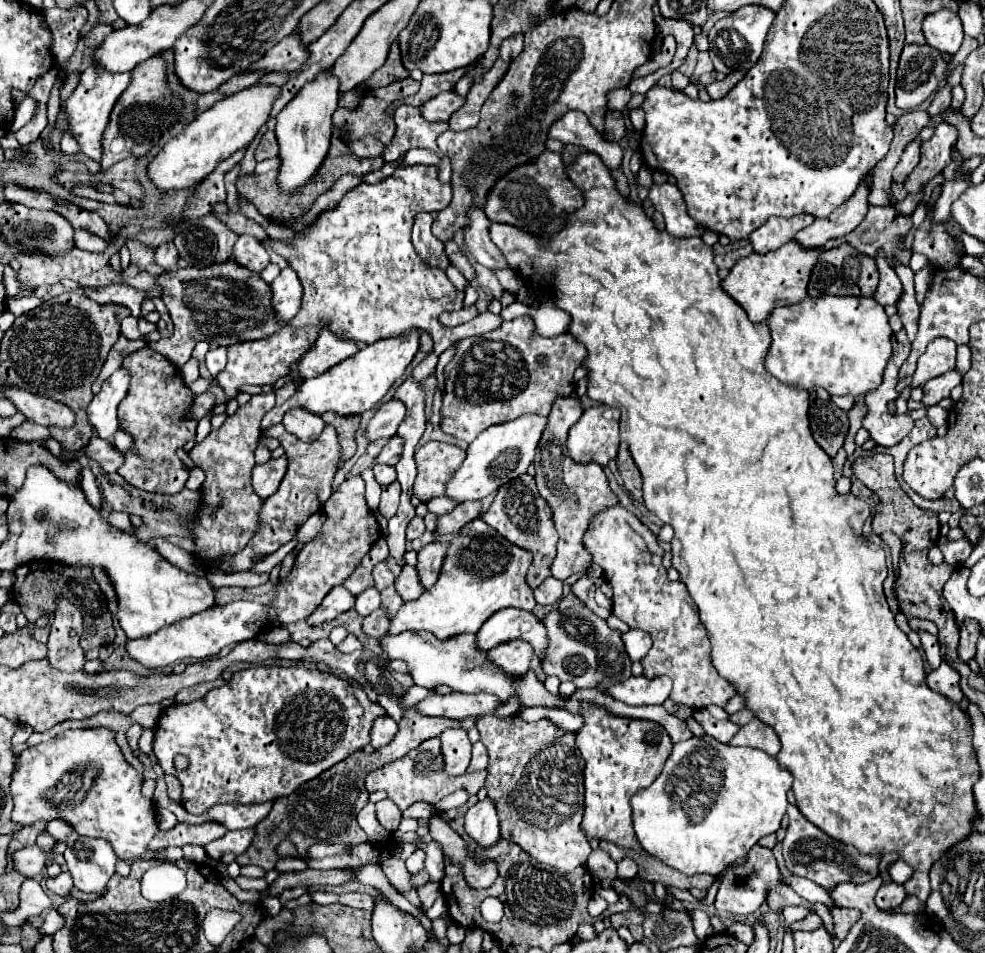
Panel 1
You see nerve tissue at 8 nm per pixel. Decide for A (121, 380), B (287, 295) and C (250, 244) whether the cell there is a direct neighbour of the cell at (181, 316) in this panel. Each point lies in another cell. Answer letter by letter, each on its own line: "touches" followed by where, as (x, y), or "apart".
A: apart
B: touches (272, 306)
C: touches (241, 266)

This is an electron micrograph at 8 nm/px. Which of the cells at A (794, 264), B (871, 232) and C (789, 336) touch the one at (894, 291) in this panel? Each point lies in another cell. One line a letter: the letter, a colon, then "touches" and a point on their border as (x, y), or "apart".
A: apart
B: touches (886, 260)
C: touches (877, 302)

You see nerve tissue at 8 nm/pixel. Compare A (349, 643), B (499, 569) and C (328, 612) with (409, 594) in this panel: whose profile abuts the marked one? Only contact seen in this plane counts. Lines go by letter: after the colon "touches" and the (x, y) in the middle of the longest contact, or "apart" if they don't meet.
A: apart
B: touches (417, 598)
C: apart

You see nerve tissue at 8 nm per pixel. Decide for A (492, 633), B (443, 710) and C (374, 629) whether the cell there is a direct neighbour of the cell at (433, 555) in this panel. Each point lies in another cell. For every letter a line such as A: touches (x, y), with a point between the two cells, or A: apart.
A: apart
B: apart
C: apart

